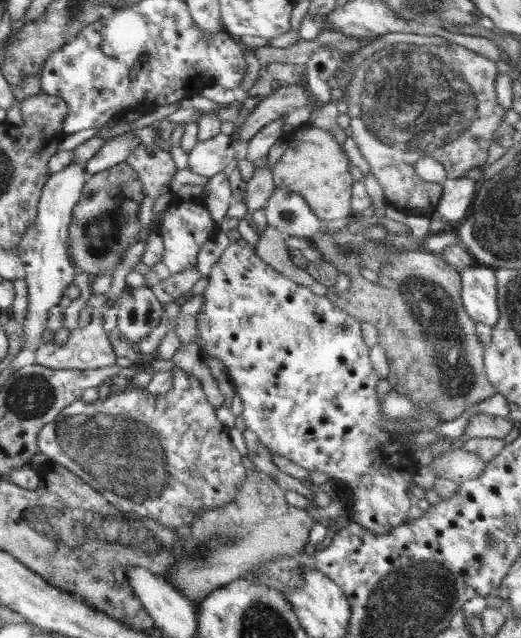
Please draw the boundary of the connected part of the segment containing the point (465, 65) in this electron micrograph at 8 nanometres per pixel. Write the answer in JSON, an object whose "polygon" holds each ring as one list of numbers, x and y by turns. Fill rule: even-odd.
{"polygon":[[450,42,437,47,393,43,377,50,357,67,347,87,351,137,382,186,390,207,428,218,437,212,443,185,426,182,416,174,415,164,423,156,440,162,448,179,464,177,472,168,483,170,492,135,505,113,495,93,495,80,500,74,496,62]]}

